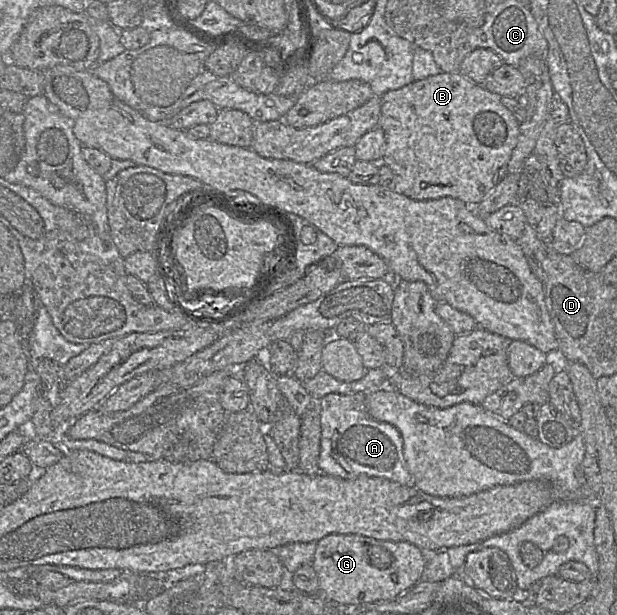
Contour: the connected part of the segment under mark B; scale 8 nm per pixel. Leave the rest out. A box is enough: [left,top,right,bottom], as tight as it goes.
[378,72,519,207]

